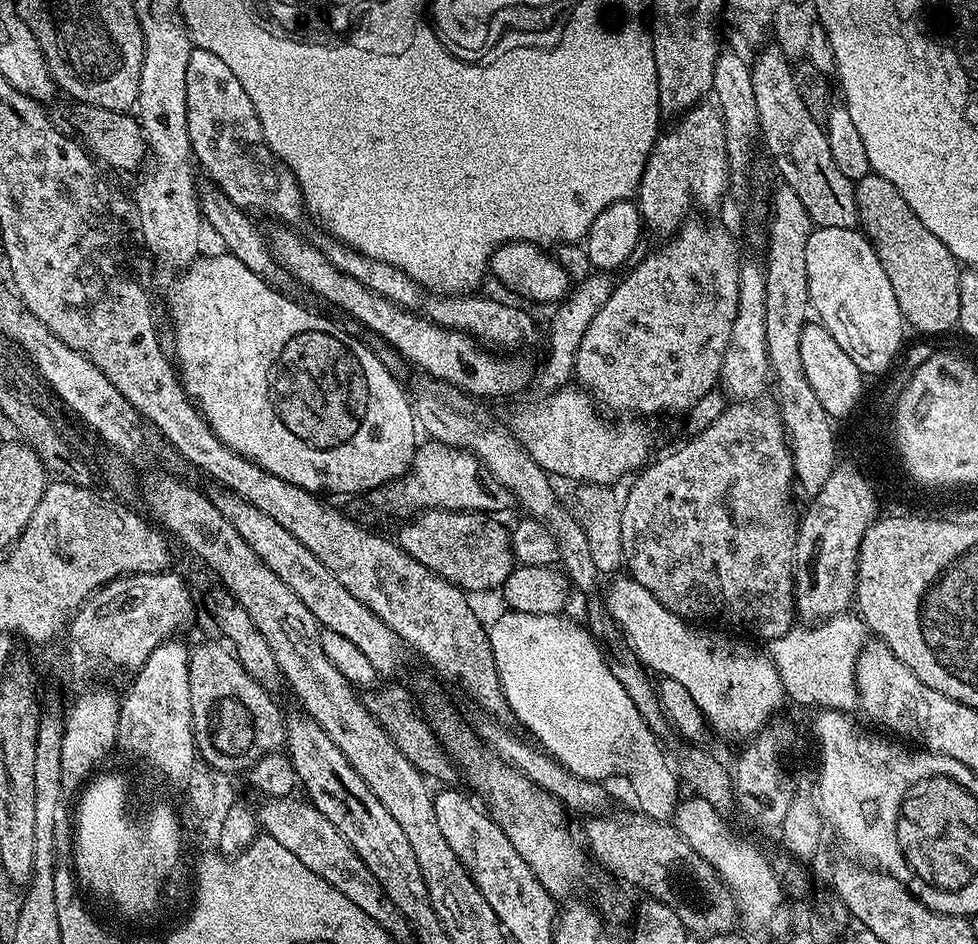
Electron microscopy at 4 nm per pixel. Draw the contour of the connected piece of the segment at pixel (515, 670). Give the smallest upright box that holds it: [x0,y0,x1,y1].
[488,610,682,821]

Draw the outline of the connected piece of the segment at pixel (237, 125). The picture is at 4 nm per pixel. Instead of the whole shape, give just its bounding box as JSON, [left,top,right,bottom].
[186,47,305,226]

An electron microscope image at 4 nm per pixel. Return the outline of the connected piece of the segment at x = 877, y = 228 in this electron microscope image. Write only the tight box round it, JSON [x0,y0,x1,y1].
[855,174,961,336]

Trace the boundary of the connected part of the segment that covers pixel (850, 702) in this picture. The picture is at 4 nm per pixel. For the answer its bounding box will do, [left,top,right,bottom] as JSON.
[766,614,865,713]

